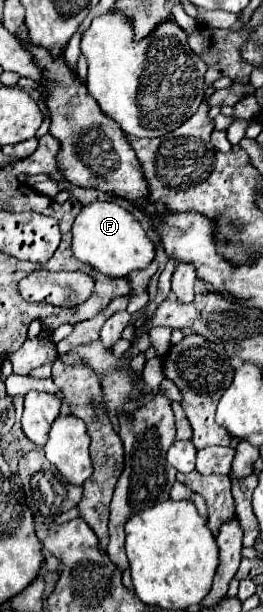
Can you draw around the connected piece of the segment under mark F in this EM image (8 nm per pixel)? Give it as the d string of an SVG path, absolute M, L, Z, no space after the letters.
M90 203L80 211L72 225L72 253L94 271L118 279L128 277L132 271L146 269L154 259L154 243L124 207L116 203Z

